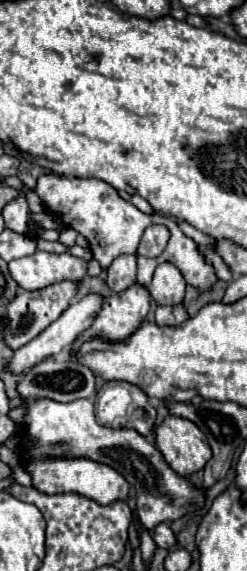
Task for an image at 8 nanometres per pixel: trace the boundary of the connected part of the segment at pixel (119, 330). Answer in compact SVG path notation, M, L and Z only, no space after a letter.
M133 283L133 287L111 293L111 297L103 303L101 313L97 315L91 329L81 333L73 343L77 349L85 339L93 335L101 335L109 341L125 341L147 317L149 313L149 291L141 283Z

